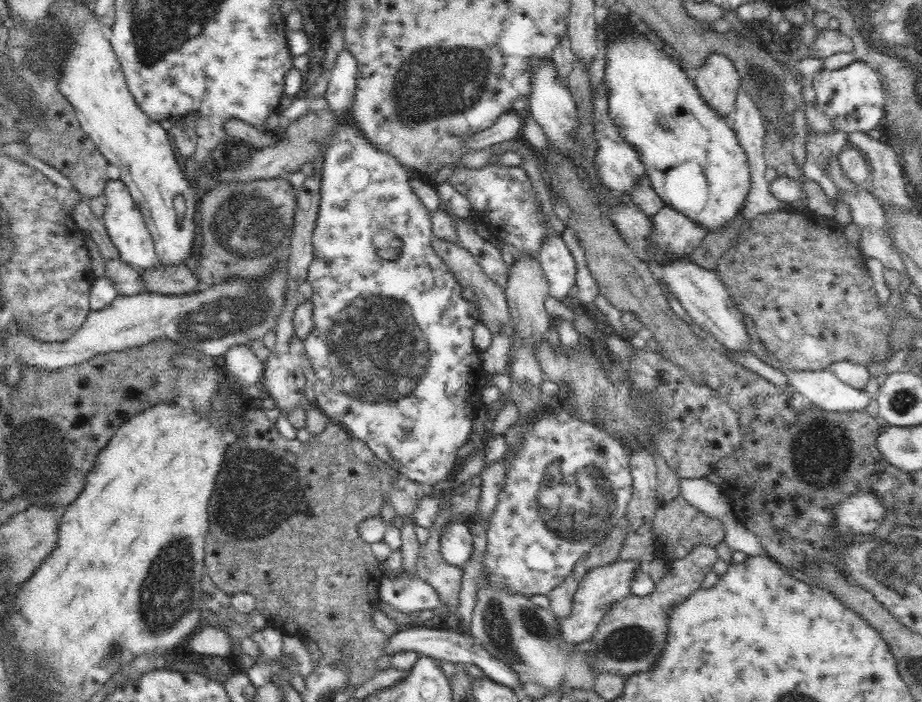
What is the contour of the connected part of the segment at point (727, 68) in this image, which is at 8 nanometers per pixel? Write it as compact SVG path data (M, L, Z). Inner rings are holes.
M712 53L707 56L694 80L701 97L717 114L730 120L740 88L740 75L727 56Z

